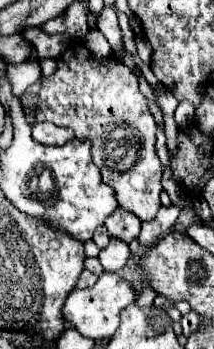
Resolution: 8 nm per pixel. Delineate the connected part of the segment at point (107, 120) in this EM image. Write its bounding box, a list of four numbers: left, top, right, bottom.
[36,49,162,221]

